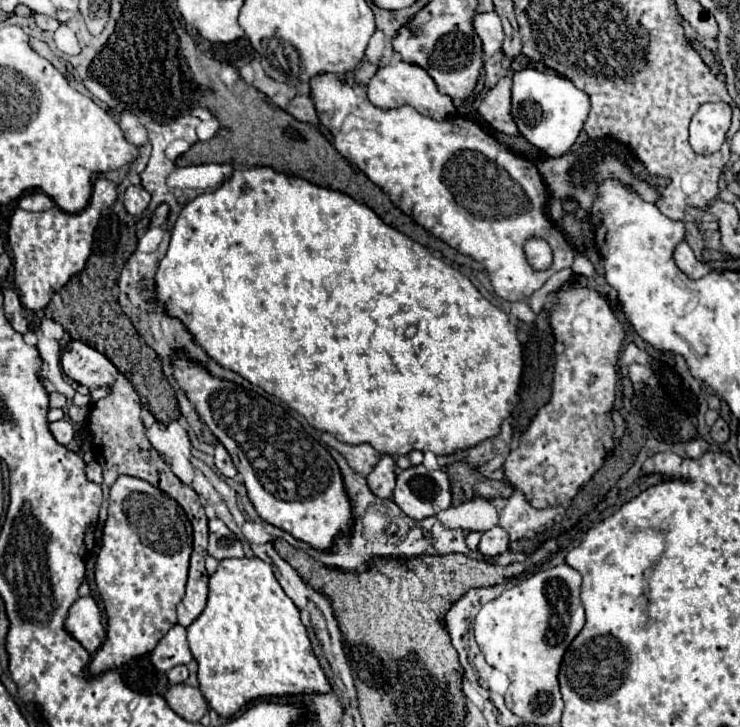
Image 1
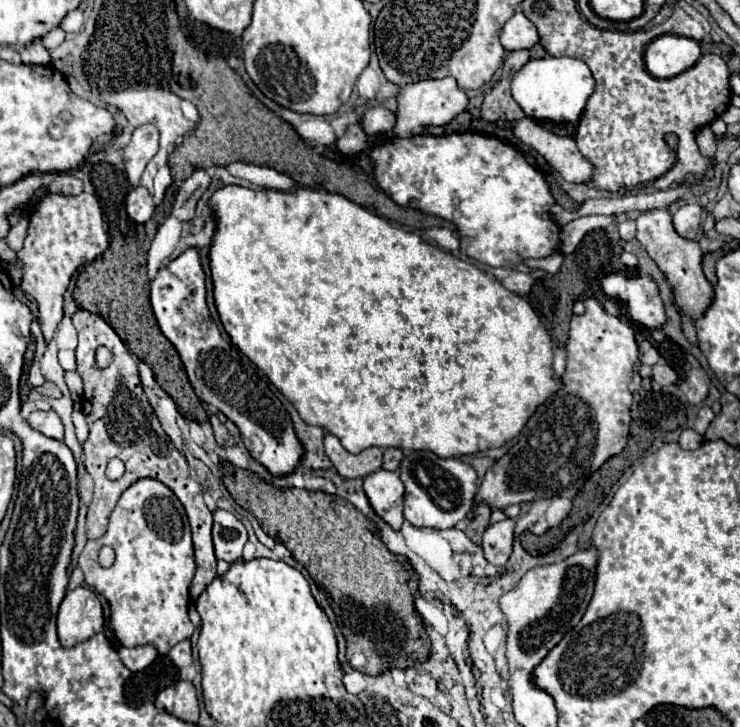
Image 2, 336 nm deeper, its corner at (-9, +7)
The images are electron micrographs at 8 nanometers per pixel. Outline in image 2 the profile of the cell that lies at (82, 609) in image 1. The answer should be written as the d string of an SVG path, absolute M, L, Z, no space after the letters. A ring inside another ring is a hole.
M77 586L65 596L57 614L59 642L65 648L73 648L75 644L99 634L103 624L103 610L95 592Z

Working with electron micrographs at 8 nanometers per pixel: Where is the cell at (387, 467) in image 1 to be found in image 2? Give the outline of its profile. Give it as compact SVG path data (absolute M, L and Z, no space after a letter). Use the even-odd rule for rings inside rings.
M379 468L377 472L365 478L363 490L375 512L387 524L391 524L391 528L399 530L403 524L403 490L405 490L399 472Z

